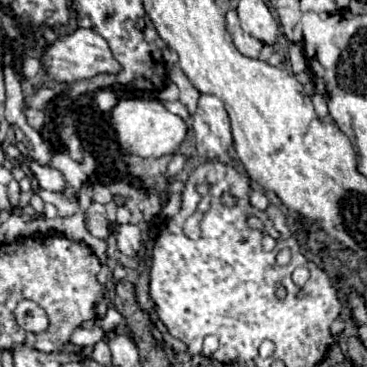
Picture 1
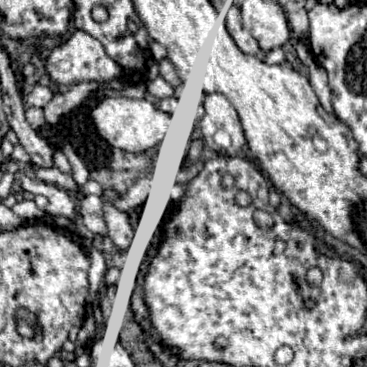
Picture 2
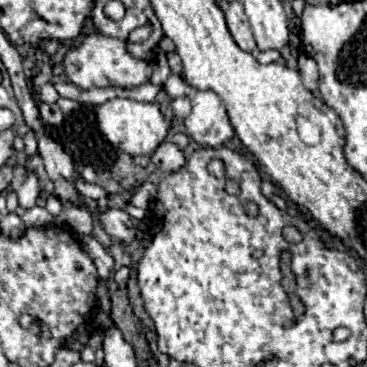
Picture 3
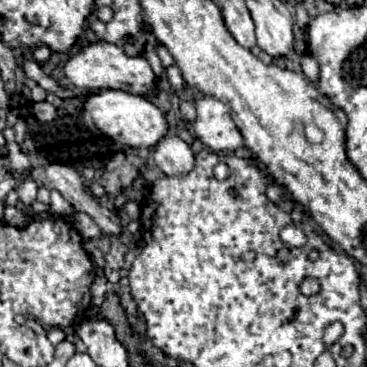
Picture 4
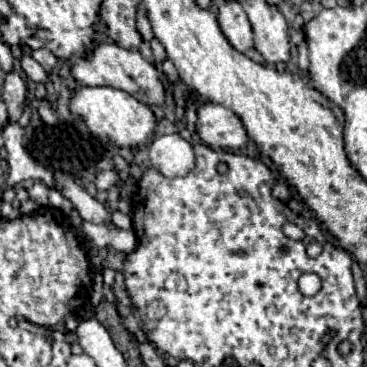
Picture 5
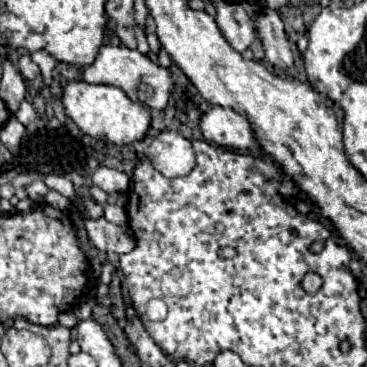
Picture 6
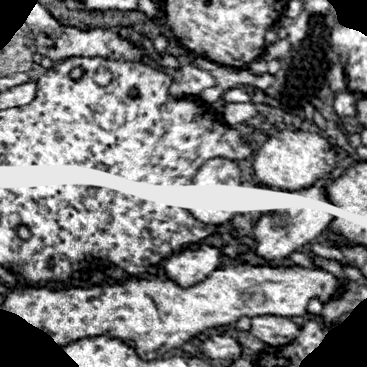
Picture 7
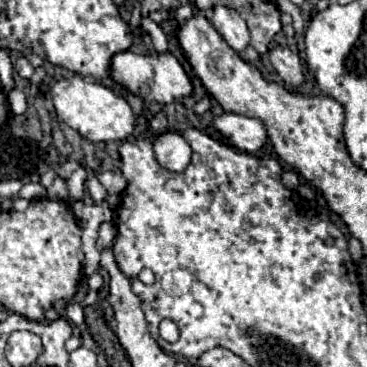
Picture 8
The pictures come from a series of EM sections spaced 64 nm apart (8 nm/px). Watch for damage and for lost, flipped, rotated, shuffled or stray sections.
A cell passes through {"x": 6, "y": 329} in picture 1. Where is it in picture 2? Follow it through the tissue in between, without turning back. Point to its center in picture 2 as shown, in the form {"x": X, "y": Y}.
{"x": 40, "y": 268}

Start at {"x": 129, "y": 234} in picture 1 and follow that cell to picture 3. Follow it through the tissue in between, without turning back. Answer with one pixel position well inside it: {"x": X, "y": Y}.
{"x": 118, "y": 223}

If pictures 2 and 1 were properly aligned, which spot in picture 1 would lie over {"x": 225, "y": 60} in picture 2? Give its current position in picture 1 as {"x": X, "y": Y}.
{"x": 222, "y": 60}

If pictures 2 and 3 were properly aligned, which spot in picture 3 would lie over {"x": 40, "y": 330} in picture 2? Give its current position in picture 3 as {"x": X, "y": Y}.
{"x": 48, "y": 326}

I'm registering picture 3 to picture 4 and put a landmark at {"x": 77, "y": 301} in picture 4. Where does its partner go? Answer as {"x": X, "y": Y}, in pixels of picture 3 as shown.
{"x": 79, "y": 304}

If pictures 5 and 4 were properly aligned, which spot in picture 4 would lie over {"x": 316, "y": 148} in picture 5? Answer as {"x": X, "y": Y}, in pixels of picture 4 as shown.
{"x": 315, "y": 145}

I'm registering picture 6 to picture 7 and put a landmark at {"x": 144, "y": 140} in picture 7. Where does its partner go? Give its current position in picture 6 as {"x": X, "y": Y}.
{"x": 173, "y": 241}

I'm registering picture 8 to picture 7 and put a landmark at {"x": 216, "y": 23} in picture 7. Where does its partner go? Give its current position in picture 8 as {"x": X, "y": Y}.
{"x": 46, "y": 255}

